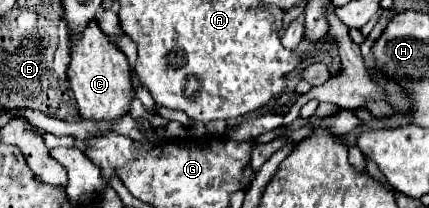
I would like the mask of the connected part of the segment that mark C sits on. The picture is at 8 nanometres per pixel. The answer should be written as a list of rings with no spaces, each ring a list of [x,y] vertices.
[[[91,22],[77,42],[71,42],[71,64],[69,64],[69,88],[79,104],[79,114],[89,120],[117,120],[129,114],[133,102],[131,68],[117,46],[101,32],[97,22]]]

